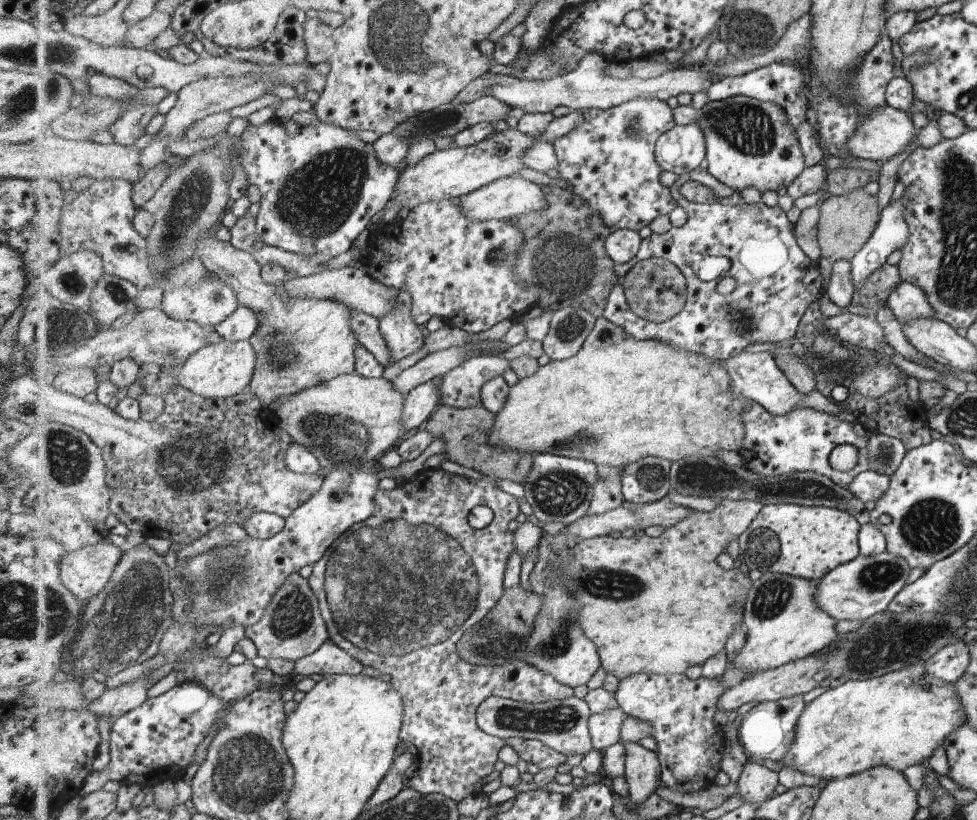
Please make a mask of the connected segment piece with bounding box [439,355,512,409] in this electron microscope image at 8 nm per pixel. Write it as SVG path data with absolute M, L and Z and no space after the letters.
M478 356L463 362L439 379L441 404L459 409L483 404L484 386L511 367L512 360L501 356Z

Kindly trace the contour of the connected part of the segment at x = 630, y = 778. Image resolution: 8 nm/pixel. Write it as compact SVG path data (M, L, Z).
M637 742L624 744L627 749L625 778L630 786L630 800L634 804L645 804L662 781L662 766L656 752L643 748Z

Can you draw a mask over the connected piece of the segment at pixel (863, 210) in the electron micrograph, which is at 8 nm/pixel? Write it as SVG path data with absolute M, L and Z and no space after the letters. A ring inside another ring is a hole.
M857 188L851 194L831 195L820 206L821 218L818 240L822 256L830 262L835 260L852 261L865 244L872 239L873 232L881 220L881 209L876 195L870 195L864 188Z

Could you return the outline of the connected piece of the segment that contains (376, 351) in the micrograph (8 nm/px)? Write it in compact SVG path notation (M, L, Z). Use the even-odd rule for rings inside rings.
M353 309L353 332L356 332L357 340L366 346L385 367L394 364L393 356L389 352L387 340L381 334L381 327L378 318L363 310Z

